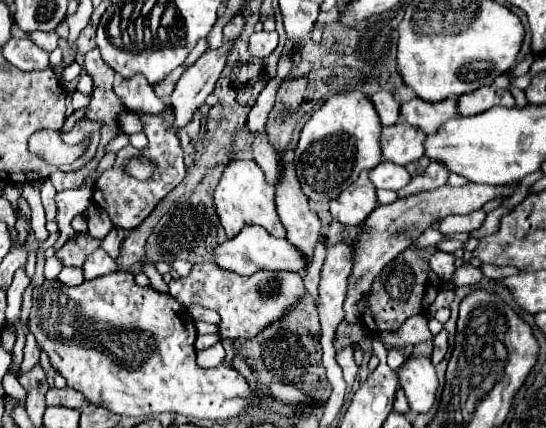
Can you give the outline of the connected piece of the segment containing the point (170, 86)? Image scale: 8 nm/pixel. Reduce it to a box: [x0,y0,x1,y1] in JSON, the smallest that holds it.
[156,67,186,101]

